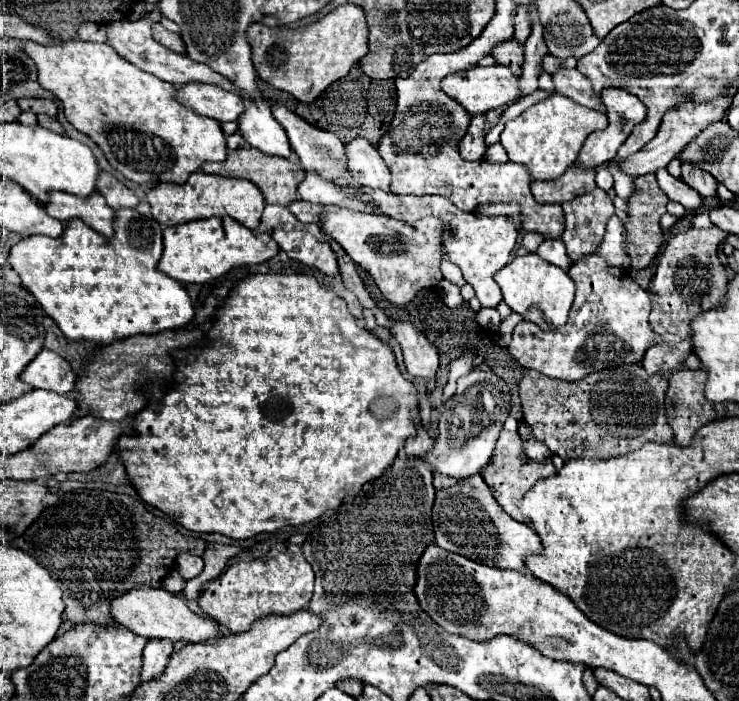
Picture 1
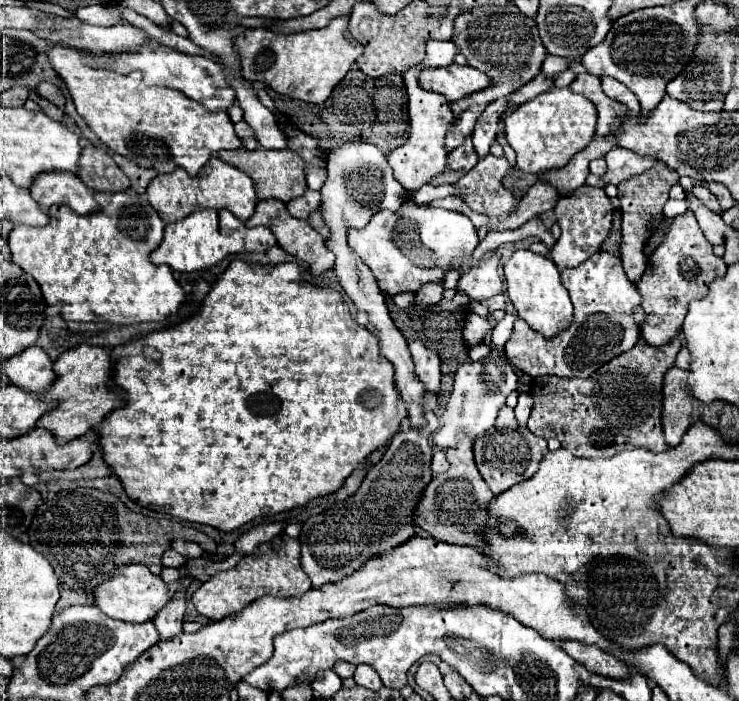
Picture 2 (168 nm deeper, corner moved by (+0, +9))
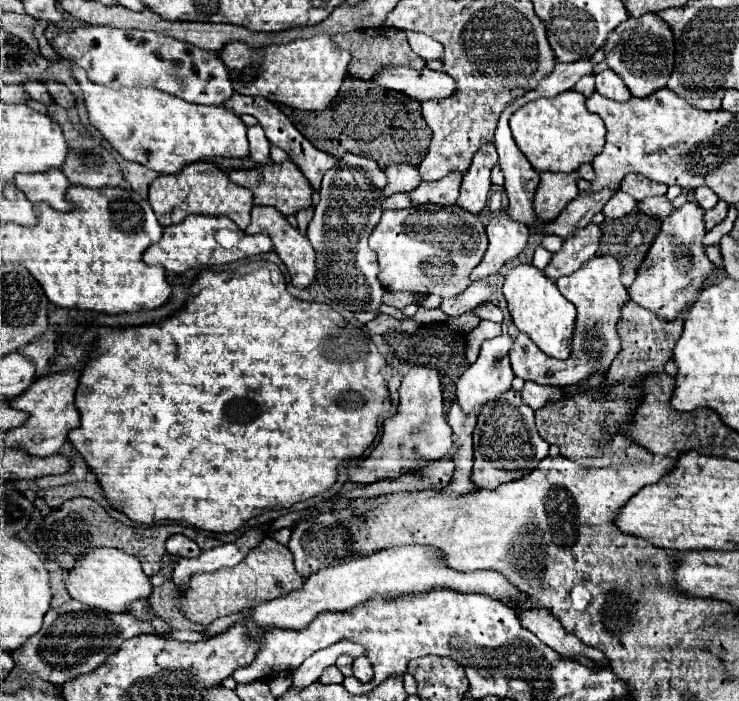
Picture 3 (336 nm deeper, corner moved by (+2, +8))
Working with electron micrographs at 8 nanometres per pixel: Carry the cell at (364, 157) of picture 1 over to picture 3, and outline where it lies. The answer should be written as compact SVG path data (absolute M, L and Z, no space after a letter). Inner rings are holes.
M344 154L338 160L338 166L334 166L324 174L322 188L320 188L320 202L314 208L314 218L306 232L310 244L316 248L316 266L318 266L316 282L320 284L320 290L328 300L352 312L378 312L378 308L382 306L384 288L376 278L378 276L376 254L368 248L368 236L382 216L382 204L386 200L384 196L386 184L388 184L386 172L378 166L376 160L366 156L356 156L356 154Z

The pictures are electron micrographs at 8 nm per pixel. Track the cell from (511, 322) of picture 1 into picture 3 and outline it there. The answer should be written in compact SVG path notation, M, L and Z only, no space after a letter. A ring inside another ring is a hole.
M500 334L496 338L486 340L480 348L478 360L462 372L462 376L456 382L456 396L458 396L458 404L464 410L464 414L470 414L470 412L478 414L486 404L496 402L504 392L508 392L512 388L514 372L510 368L510 360L508 360L510 346L512 346L512 338L508 334Z

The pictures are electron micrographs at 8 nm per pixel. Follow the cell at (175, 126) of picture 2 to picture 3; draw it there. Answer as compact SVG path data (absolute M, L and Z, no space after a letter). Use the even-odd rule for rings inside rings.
M72 64L70 68L84 94L90 124L100 130L122 158L130 162L138 162L160 174L178 174L184 166L204 158L248 156L246 126L236 114L222 106L190 104L150 86L110 88L90 82L80 66Z

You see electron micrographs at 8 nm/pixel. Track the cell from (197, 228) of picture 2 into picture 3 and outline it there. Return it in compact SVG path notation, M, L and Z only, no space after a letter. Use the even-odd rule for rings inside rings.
M188 216L180 224L164 228L164 236L158 244L152 244L142 260L146 264L160 264L170 272L182 274L194 266L226 264L240 258L250 258L272 250L272 240L266 234L246 234L226 216Z

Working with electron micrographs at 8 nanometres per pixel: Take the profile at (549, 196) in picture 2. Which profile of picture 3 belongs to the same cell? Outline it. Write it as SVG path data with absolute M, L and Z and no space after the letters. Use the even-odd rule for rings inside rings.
M494 218L488 222L486 234L488 234L488 250L482 262L472 270L470 274L472 280L498 274L504 262L516 258L524 250L530 230L526 228L526 224L520 224L512 218Z

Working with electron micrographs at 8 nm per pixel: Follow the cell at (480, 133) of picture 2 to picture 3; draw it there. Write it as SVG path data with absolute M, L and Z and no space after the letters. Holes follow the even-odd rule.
M484 142L478 148L478 152L474 154L472 166L464 174L460 198L458 198L460 208L464 208L472 214L478 214L478 212L484 210L484 206L488 202L488 192L490 192L490 186L492 186L490 170L496 162L498 162L496 148L492 146L492 142Z

